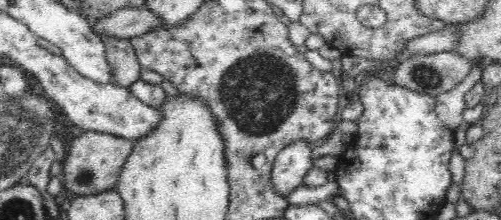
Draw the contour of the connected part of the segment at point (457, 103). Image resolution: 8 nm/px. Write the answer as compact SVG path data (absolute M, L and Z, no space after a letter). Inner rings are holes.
M480 59L479 61L473 61L470 73L461 84L441 95L437 95L435 112L437 112L439 120L449 129L455 131L463 123L463 111L466 110L465 95L468 91L471 91L475 84L481 81L484 66L485 63Z

